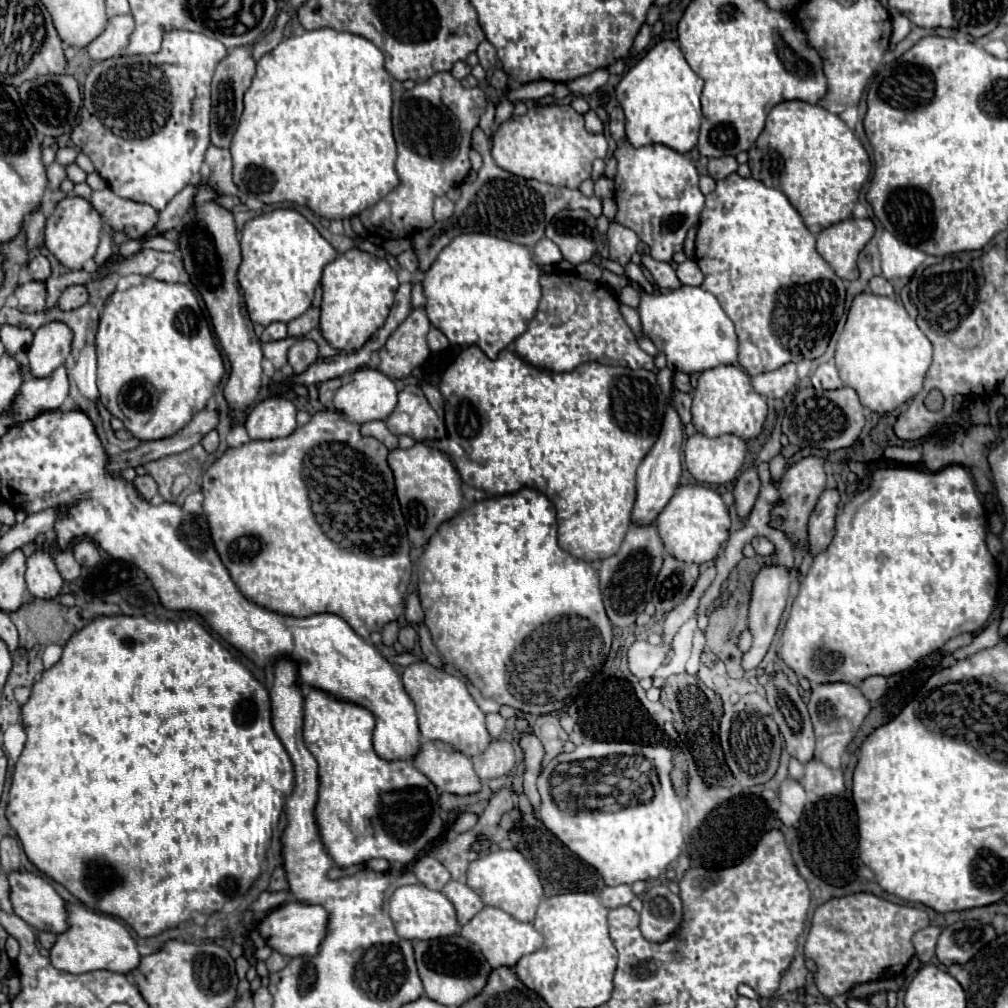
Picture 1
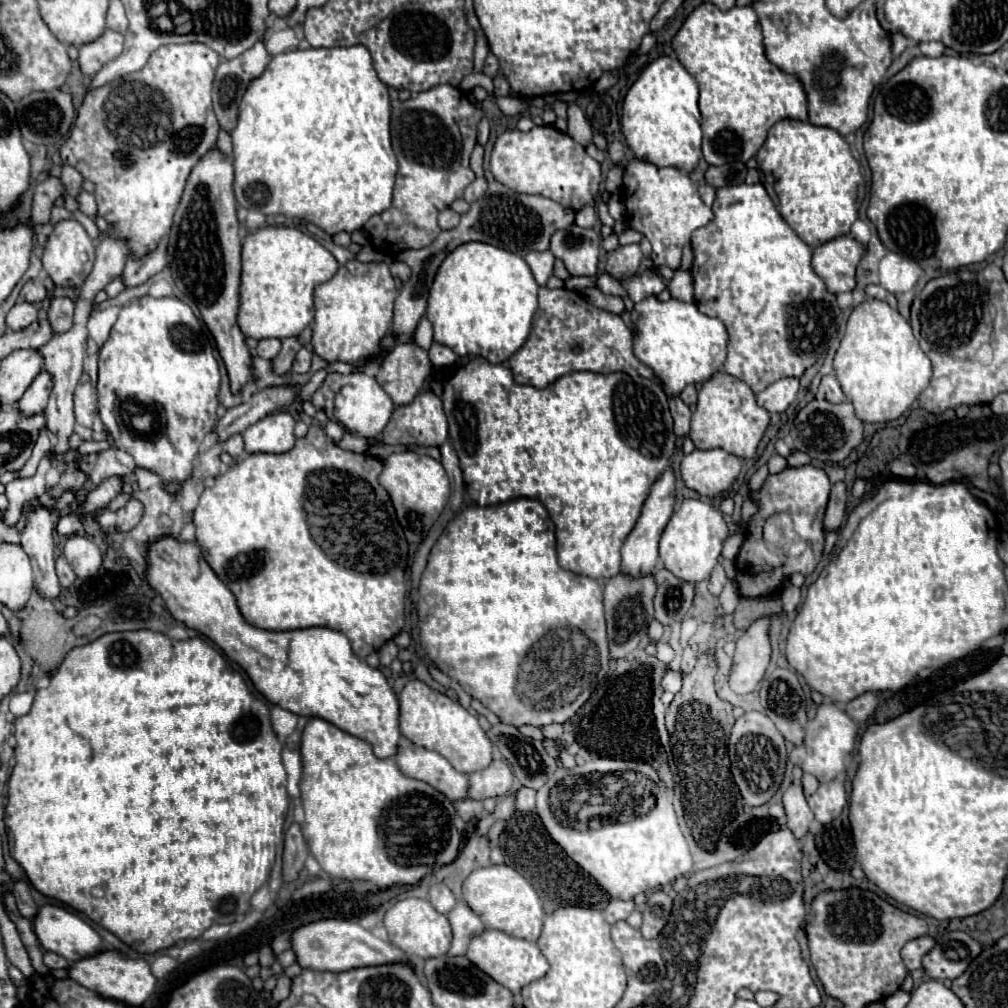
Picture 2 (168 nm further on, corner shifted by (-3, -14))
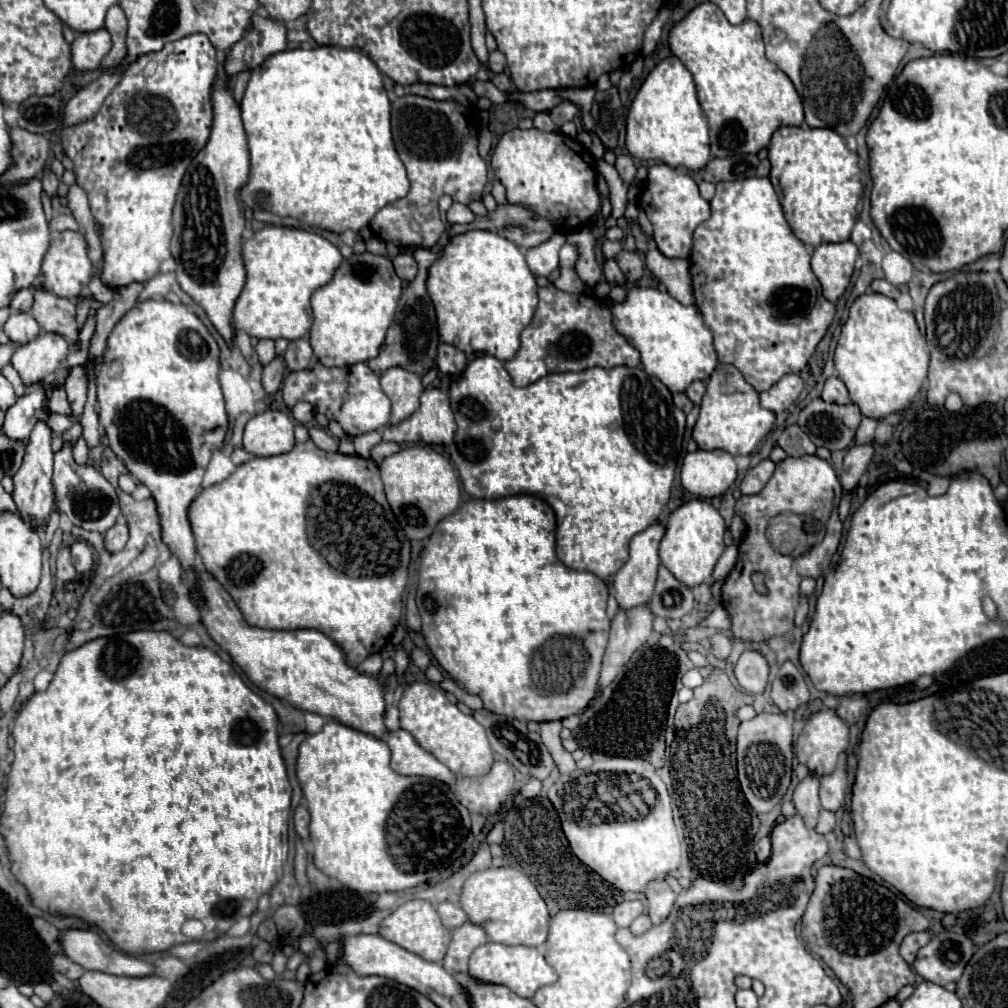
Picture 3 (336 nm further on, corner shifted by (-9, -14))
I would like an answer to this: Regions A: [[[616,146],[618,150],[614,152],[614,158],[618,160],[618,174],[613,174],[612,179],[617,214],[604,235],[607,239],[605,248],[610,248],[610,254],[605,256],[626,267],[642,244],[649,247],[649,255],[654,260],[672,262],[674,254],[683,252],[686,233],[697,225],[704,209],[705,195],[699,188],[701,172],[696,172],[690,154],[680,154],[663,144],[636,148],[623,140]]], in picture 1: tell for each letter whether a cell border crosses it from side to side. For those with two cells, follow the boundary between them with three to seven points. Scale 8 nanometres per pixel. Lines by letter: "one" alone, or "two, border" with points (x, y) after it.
A: two, border (615, 221), (629, 227), (636, 234), (640, 244)

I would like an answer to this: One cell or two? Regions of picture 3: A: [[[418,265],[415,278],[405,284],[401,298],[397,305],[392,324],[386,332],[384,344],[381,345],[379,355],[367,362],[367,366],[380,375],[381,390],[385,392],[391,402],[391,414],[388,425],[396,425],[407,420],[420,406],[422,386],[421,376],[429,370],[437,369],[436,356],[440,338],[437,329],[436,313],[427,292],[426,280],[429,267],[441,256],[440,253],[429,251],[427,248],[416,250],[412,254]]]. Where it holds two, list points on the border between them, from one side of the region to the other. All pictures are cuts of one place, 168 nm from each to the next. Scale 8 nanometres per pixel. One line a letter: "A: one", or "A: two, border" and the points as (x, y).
A: two, border (380, 375), (390, 367), (397, 366), (417, 373), (420, 376)

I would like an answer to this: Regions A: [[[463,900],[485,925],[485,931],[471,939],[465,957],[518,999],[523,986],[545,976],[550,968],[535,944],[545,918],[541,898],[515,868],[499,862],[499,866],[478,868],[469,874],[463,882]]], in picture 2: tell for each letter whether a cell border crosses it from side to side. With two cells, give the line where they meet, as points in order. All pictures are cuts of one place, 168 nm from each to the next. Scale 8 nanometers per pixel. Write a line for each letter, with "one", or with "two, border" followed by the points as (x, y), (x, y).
A: two, border (485, 929), (501, 929), (514, 937), (521, 937), (534, 942)

